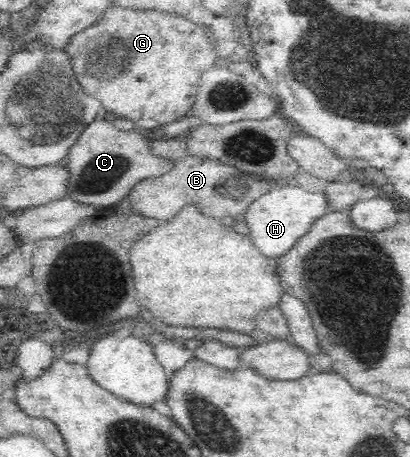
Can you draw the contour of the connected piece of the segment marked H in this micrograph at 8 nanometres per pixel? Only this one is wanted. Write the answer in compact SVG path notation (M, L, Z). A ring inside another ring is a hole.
M277 185L258 197L244 213L247 227L251 231L249 237L261 255L281 257L311 229L315 221L327 213L327 204L324 190L311 192L300 185Z

